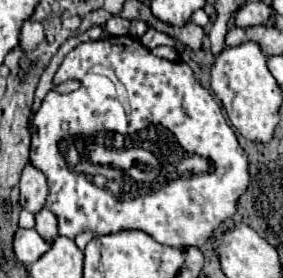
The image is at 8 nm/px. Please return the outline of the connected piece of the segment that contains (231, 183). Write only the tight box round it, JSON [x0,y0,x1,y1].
[30,36,250,248]

